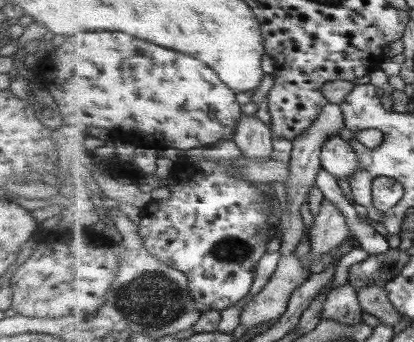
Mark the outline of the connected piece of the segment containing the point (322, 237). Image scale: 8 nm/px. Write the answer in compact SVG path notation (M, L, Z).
M325 198L319 214L315 217L313 228L308 232L313 241L314 258L321 260L324 253L330 253L334 247L340 248L352 233L342 208Z

